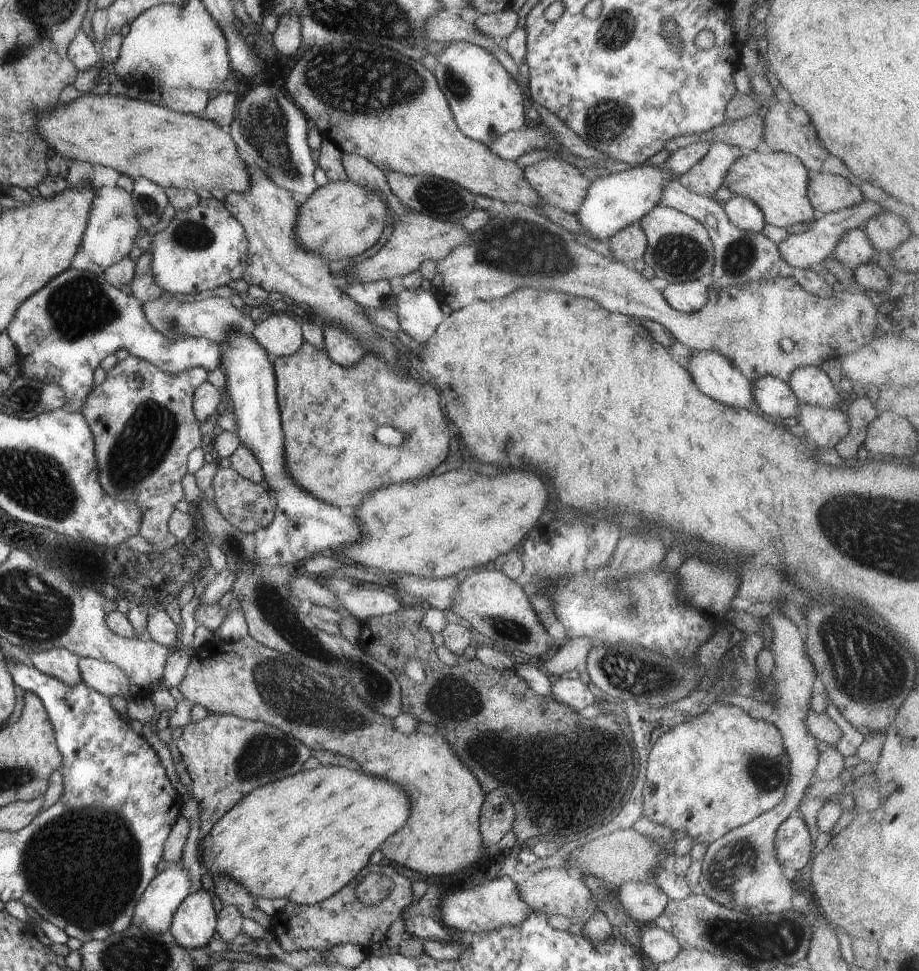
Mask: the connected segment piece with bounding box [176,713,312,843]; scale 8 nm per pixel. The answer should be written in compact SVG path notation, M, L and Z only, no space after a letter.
M209 713L199 722L190 721L176 744L192 779L194 800L198 802L200 843L242 797L259 786L302 771L302 764L312 754L312 750L307 749L303 742L279 728L262 721L218 713Z

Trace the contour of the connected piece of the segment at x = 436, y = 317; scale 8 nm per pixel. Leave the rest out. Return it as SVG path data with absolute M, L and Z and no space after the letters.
M404 289L398 293L394 312L399 316L401 329L407 332L414 340L414 343L424 345L427 340L436 332L438 326L445 317L440 309L441 303L437 300L435 291L424 291L421 289Z

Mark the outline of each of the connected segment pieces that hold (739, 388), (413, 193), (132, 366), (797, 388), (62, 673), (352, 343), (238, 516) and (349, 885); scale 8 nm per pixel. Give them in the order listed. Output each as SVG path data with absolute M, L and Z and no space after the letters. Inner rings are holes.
M692 351L688 358L680 360L684 368L694 378L700 392L704 392L706 396L710 396L710 398L725 405L728 404L728 406L757 410L751 381L748 380L748 377L743 372L740 372L739 368L733 365L733 362L728 357L714 351Z
M389 171L387 181L392 192L407 209L439 221L455 222L466 216L477 205L475 194L462 188L459 184L430 175L409 175L398 171Z
M129 355L126 359L117 361L116 366L109 370L106 375L106 379L99 386L93 387L87 394L84 402L84 408L82 408L83 415L86 422L90 425L91 431L94 435L95 442L95 455L97 458L99 468L99 481L106 494L109 494L112 498L119 499L120 501L133 501L134 503L140 503L141 507L141 521L139 534L137 539L145 538L153 547L153 552L162 552L172 548L178 541L177 538L170 532L168 526L168 519L170 515L175 511L176 503L181 501L187 496L184 489L183 480L187 478L187 458L188 454L196 447L201 446L201 442L204 439L204 435L200 431L199 422L196 420L193 409L193 394L198 385L201 385L207 380L207 370L202 367L194 367L183 370L177 373L167 373L160 370L156 365L153 365L149 360L138 358L134 355Z
M798 367L787 383L800 404L820 405L825 409L841 405L839 392L821 367Z
M53 648L37 653L30 651L33 666L48 676L57 678L68 686L75 687L83 682L79 671L79 656L66 649Z
M327 326L323 330L326 352L340 366L350 366L358 362L365 353L359 338L342 328L342 326Z
M220 466L214 475L210 494L226 520L242 532L254 533L258 528L266 528L275 517L277 500L268 486L240 476L238 472L232 470L232 467Z
M381 862L377 865L368 863L356 873L356 878L352 878L352 882L347 882L338 892L319 903L303 905L289 901L279 913L271 917L273 925L270 932L275 935L281 947L289 953L310 949L327 951L336 945L346 943L369 949L374 942L386 941L386 931L390 924L401 917L403 910L414 900L412 883L406 876L396 872L392 866L382 865ZM374 872L389 874L395 882L395 887L380 904L365 905L356 896L355 888L365 876Z

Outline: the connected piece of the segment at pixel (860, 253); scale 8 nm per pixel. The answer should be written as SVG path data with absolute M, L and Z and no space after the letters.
M864 228L845 232L834 249L836 259L847 264L850 269L870 262L871 258L876 256L875 251Z

